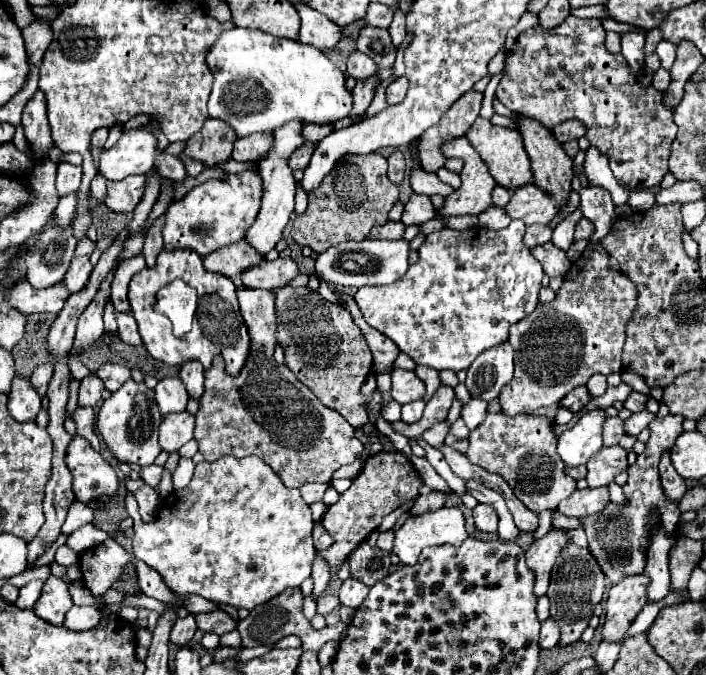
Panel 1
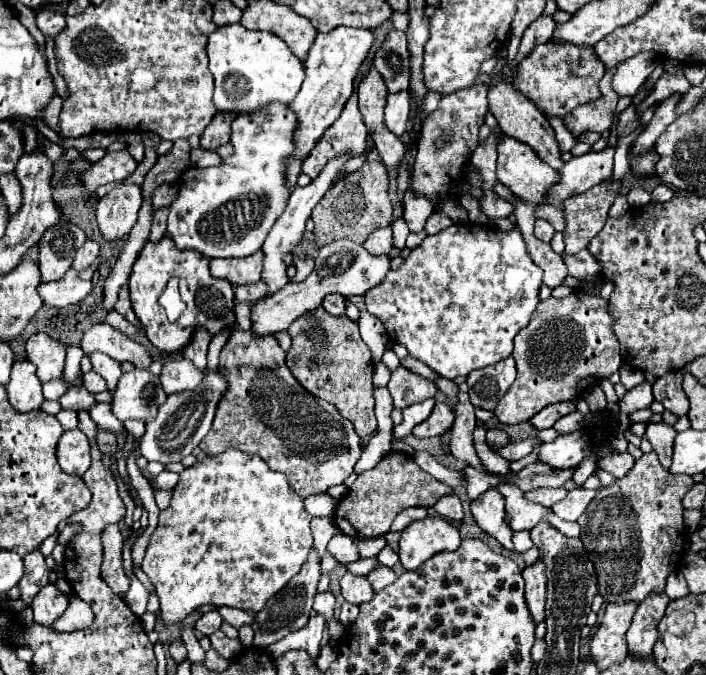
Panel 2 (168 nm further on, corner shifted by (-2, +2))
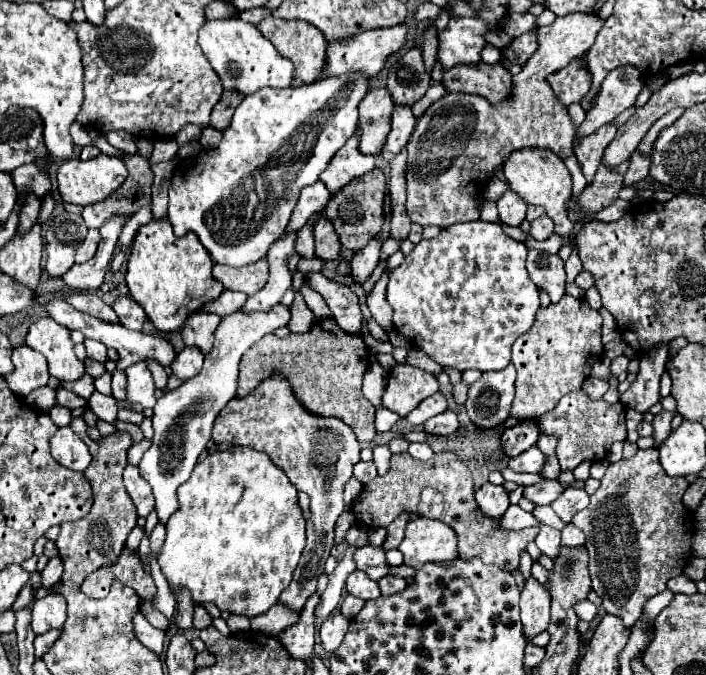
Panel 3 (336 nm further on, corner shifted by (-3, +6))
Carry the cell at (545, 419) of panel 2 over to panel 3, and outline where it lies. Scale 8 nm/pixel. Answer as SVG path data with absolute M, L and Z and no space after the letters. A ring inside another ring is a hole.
M535 419L519 421L517 425L503 431L503 449L505 455L515 457L537 443L539 439L539 425L535 425Z

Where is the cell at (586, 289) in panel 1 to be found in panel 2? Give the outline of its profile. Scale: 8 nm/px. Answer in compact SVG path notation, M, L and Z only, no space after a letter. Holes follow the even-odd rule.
M576 289L564 299L540 301L528 327L514 339L512 357L518 377L508 393L498 401L494 415L500 423L514 425L530 421L552 403L582 397L592 385L620 369L620 345L612 333L608 301Z

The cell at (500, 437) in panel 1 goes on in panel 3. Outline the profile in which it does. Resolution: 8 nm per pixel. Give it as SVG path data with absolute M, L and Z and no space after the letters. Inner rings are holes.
M555 479L555 481L545 481L545 483L539 483L539 485L533 485L533 487L525 487L523 497L529 499L529 501L533 501L535 505L549 505L563 491L565 491L565 487Z

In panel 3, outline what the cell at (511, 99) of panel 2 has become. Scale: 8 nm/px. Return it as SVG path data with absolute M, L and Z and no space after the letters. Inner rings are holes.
M459 65L443 73L443 85L447 91L477 93L489 103L497 105L513 93L513 77L503 65Z

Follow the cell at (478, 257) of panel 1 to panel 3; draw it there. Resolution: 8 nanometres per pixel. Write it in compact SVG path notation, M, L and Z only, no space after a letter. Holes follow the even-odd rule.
M481 219L469 221L469 223L455 223L447 229L443 229L435 239L419 241L415 245L415 249L405 257L405 261L389 273L387 301L393 309L393 327L395 327L395 331L403 333L403 337L407 337L407 341L411 345L415 345L427 357L437 361L441 367L451 367L451 369L457 369L457 371L465 371L465 369L495 371L495 369L507 367L509 361L511 361L511 345L515 343L515 339L519 335L523 335L523 333L527 333L527 329L531 329L531 325L535 321L535 311L539 309L539 289L529 279L529 273L525 269L525 259L527 259L527 247L521 241L515 241L515 239L507 237L497 223L485 223Z

